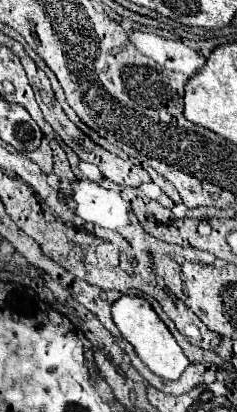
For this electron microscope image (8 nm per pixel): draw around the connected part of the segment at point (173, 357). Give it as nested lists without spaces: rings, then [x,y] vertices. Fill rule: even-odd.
[[[123,294],[117,302],[113,302],[111,312],[113,312],[113,320],[117,328],[121,330],[123,338],[133,344],[137,356],[149,366],[149,370],[153,370],[163,380],[177,380],[185,372],[185,368],[189,366],[187,356],[183,354],[173,334],[169,332],[169,328],[161,322],[157,312],[151,308],[151,304],[145,298]]]

